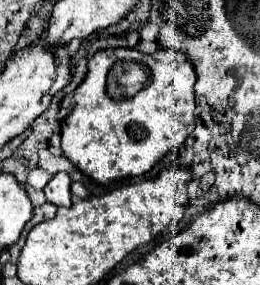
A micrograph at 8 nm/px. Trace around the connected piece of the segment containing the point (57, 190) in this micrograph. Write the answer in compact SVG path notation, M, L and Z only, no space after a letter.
M65 172L55 174L55 176L47 182L47 186L43 188L47 202L51 202L51 204L55 204L55 206L69 206L69 204L71 204L69 184L71 184L69 174L65 174Z

